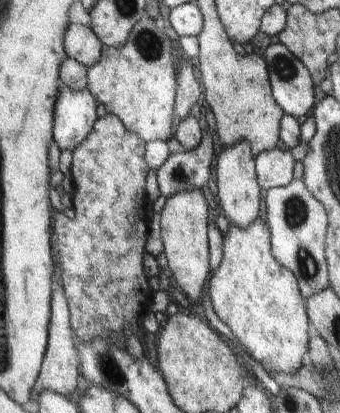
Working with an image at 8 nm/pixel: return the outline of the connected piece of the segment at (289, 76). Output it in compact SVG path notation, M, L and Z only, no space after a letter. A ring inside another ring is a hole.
M279 41L265 49L265 65L273 101L285 115L299 117L313 109L313 81L305 65Z

